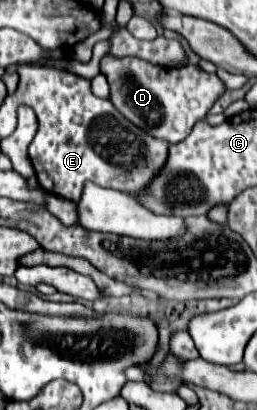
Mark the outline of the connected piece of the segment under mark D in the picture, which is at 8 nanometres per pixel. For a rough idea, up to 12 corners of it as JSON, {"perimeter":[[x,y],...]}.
{"perimeter":[[104,55],[110,101],[172,145],[226,91],[198,65]]}

